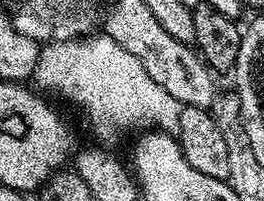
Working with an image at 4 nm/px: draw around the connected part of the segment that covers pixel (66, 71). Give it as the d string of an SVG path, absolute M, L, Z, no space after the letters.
M100 35L86 40L61 40L50 48L42 47L37 58L36 79L41 79L43 87L58 92L67 103L74 104L95 127L105 132L142 127L176 133L181 103L143 70L143 62L135 54L127 54L114 37Z

